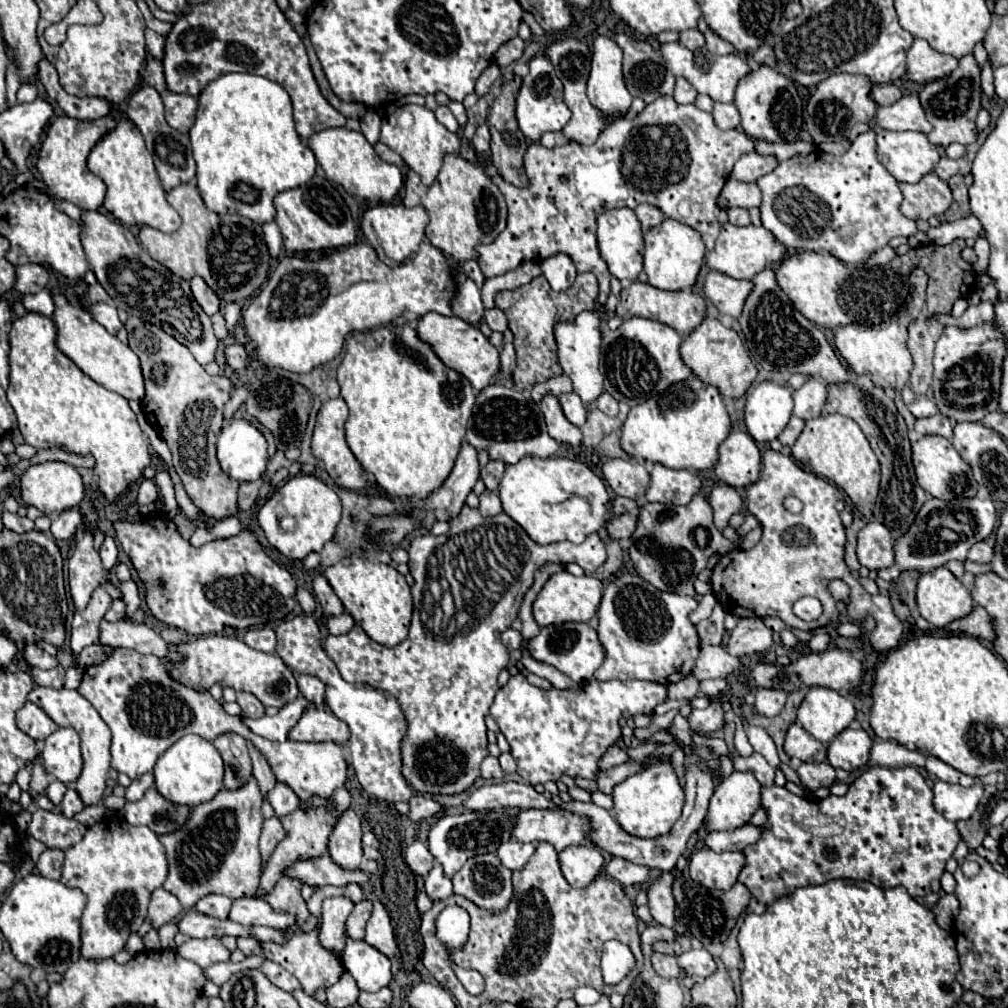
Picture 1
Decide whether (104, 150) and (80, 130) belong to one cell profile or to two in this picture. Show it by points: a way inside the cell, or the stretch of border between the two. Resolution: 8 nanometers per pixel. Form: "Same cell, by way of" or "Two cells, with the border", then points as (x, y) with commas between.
Two cells, with the border (103, 205), (106, 185), (100, 177), (93, 175), (89, 171), (87, 159), (93, 147), (99, 141), (102, 141), (107, 133), (115, 129), (118, 119)

